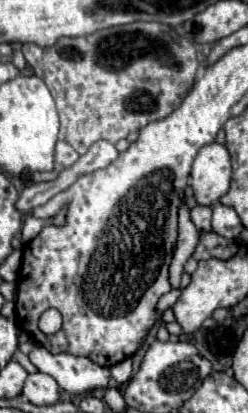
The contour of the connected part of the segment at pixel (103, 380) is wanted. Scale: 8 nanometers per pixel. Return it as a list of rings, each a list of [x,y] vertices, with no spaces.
[[[34,342],[20,344],[20,350],[40,372],[50,374],[58,386],[70,394],[86,394],[96,388],[106,388],[110,382],[110,370],[98,366],[90,358],[52,354]]]

